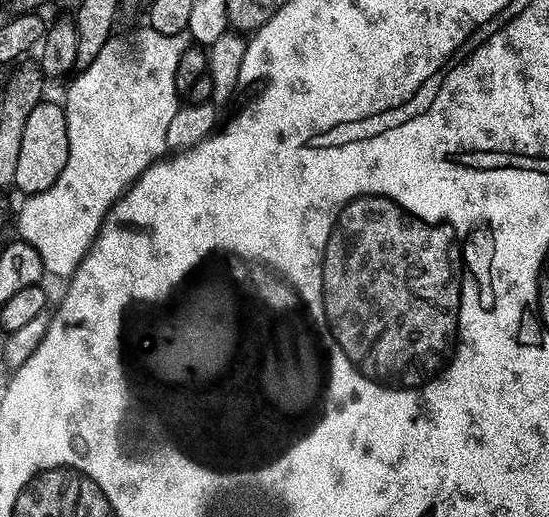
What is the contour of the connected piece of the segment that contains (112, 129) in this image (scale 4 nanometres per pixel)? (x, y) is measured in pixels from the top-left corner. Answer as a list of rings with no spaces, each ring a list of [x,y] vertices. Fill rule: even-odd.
[[[143,26],[131,48],[117,40],[110,39],[92,64],[82,69],[78,73],[80,76],[67,88],[65,107],[69,126],[69,158],[65,162],[65,170],[61,170],[57,182],[53,182],[49,190],[27,196],[19,208],[18,239],[29,242],[29,246],[41,254],[43,270],[48,277],[69,278],[75,273],[97,238],[108,210],[150,164],[168,151],[166,134],[169,122],[181,107],[180,97],[175,93],[174,78],[178,62],[189,45],[188,33],[157,34],[157,30]]]

